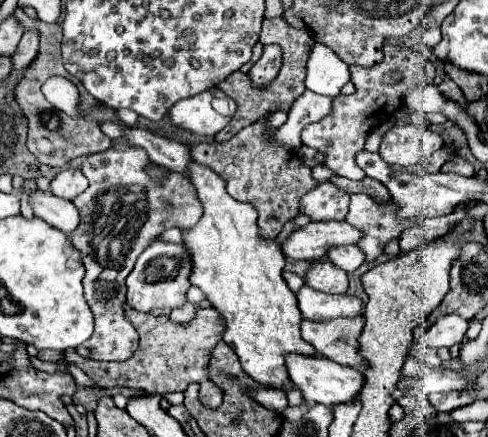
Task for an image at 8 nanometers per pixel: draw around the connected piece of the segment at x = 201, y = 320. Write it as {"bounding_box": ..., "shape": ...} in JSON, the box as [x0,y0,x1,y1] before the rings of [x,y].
{"bounding_box":[66,305,224,409],"shape":[[[126,305],[126,317],[136,327],[140,335],[138,351],[132,355],[132,359],[124,363],[102,363],[102,361],[90,361],[82,359],[74,349],[66,351],[66,361],[80,367],[88,377],[92,377],[100,387],[130,387],[154,393],[154,385],[158,393],[170,393],[170,391],[184,391],[188,383],[200,383],[204,385],[204,405],[210,409],[216,409],[222,403],[222,391],[210,381],[206,381],[206,369],[210,359],[210,349],[214,343],[222,339],[224,323],[218,311],[214,309],[198,309],[196,317],[188,325],[174,325],[168,317],[154,317],[152,313],[138,313],[132,307]]]}

